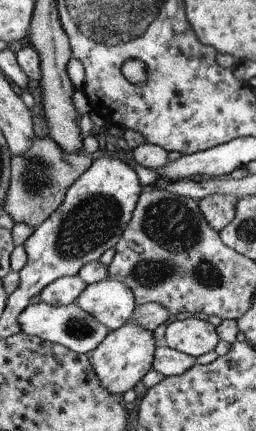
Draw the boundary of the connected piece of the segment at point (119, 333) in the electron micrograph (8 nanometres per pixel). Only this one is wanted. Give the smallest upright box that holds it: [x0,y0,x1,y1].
[88,321,157,399]

